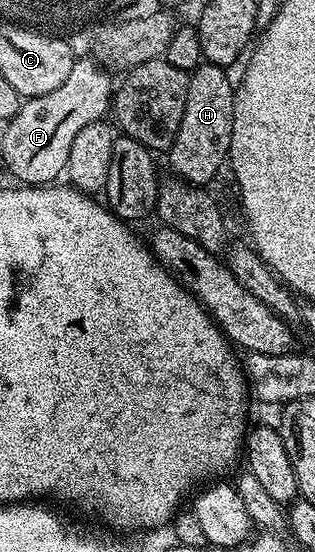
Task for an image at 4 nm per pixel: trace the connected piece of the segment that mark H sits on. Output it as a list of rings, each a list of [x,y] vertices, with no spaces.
[[[200,62],[188,76],[185,113],[178,135],[167,151],[170,169],[180,180],[200,187],[206,186],[230,156],[233,115],[235,114],[235,85],[222,66]]]

